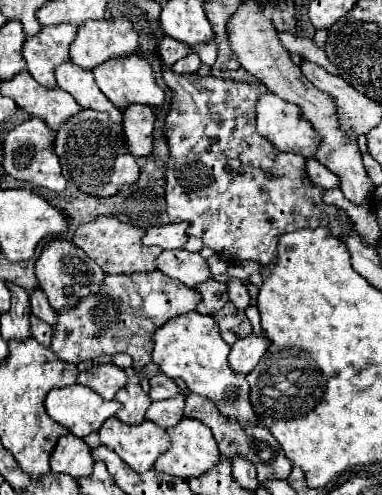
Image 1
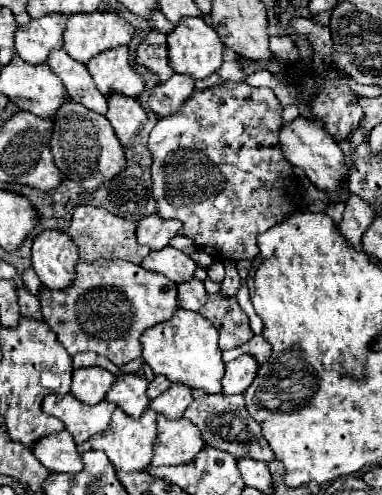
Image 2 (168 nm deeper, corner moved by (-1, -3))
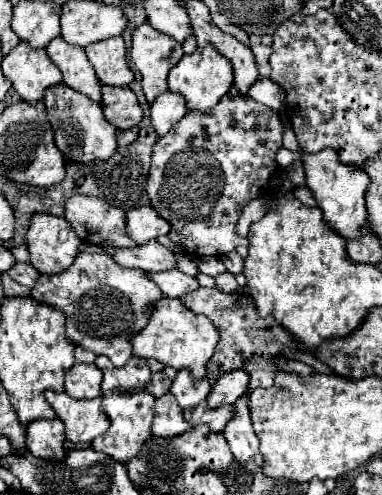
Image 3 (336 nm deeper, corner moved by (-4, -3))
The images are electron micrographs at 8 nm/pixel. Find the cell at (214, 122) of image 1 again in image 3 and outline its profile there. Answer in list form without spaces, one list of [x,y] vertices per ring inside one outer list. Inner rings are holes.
[[[225,94],[217,106],[207,112],[189,110],[165,136],[153,144],[153,162],[149,168],[147,194],[153,208],[171,224],[169,238],[181,244],[193,256],[223,256],[237,246],[247,246],[249,240],[237,234],[237,220],[243,208],[271,188],[273,176],[279,170],[275,154],[281,144],[283,124],[279,114],[249,96],[231,98]]]

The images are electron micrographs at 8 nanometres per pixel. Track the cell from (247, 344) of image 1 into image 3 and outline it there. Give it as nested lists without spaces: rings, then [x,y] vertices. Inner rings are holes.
[[[243,368],[225,372],[225,374],[217,380],[217,386],[211,388],[211,394],[209,394],[209,398],[207,398],[209,406],[211,406],[211,408],[217,408],[217,406],[223,406],[223,404],[235,404],[237,398],[247,392],[249,380],[251,380],[251,376],[249,376],[249,372],[245,372]]]

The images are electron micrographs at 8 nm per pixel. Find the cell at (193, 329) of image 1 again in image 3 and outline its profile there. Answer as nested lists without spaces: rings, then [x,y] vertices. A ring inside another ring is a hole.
[[[161,298],[151,312],[149,324],[131,338],[133,356],[153,358],[163,366],[173,366],[175,370],[189,370],[195,380],[207,376],[207,362],[211,360],[219,340],[217,328],[205,316],[195,316],[187,306],[177,298]]]

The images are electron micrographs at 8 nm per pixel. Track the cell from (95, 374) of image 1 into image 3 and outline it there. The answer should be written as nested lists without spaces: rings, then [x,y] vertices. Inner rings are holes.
[[[73,364],[65,378],[65,394],[79,400],[97,398],[101,396],[101,382],[103,374],[95,364]]]

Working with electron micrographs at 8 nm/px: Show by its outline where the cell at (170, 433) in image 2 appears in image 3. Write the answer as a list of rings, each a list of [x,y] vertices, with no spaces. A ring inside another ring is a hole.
[[[161,396],[155,400],[155,418],[153,418],[153,434],[159,438],[175,438],[187,432],[191,424],[183,418],[183,410],[179,408],[175,396]]]

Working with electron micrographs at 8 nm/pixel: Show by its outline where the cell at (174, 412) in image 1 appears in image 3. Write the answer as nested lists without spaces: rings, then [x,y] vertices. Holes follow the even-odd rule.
[[[179,370],[169,392],[177,398],[179,406],[185,410],[185,408],[195,408],[201,400],[205,400],[211,392],[211,384],[209,380],[193,380],[189,372]]]

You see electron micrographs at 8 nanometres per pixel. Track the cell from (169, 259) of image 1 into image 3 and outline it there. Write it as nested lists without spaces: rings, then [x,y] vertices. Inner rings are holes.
[[[149,240],[143,246],[135,248],[111,248],[103,246],[103,250],[117,260],[117,264],[125,268],[139,268],[143,272],[165,272],[177,268],[177,258],[175,254],[159,244],[157,240]]]

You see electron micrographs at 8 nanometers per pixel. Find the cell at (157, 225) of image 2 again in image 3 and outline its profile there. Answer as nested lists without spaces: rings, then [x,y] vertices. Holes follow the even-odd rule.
[[[151,206],[133,208],[127,212],[127,234],[137,244],[145,244],[171,232],[171,224],[163,220]]]

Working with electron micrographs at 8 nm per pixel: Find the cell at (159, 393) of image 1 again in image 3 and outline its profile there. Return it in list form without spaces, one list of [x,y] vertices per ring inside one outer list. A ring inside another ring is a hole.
[[[157,372],[157,374],[153,374],[151,384],[147,384],[147,392],[151,392],[157,398],[157,396],[167,394],[169,386],[171,386],[171,380],[163,372]]]

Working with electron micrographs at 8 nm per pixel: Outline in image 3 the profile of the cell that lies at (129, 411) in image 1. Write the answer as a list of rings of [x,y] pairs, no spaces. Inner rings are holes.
[[[97,356],[95,364],[103,372],[103,394],[133,394],[145,390],[151,382],[151,370],[147,368],[145,360],[137,356],[133,356],[123,368],[115,368],[105,356]]]

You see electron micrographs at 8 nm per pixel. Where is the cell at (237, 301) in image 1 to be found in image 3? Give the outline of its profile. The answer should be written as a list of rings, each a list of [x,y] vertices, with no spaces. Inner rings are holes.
[[[229,252],[227,256],[221,256],[221,262],[225,264],[227,272],[231,272],[233,276],[243,272],[243,258],[237,252]]]

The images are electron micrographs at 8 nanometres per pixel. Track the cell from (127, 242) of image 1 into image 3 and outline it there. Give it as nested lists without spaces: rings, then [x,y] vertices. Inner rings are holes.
[[[71,196],[65,204],[65,218],[73,226],[79,240],[83,240],[83,242],[89,242],[89,244],[95,244],[95,246],[111,244],[113,248],[135,248],[137,246],[125,232],[125,228],[127,228],[125,212],[121,208],[115,208],[115,206],[99,200],[99,198]]]

